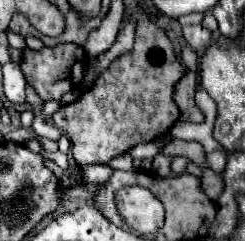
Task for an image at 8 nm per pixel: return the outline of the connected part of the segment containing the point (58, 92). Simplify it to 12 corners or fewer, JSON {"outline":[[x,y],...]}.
{"outline":[[77,44],[23,50],[21,70],[43,102],[85,76]]}

